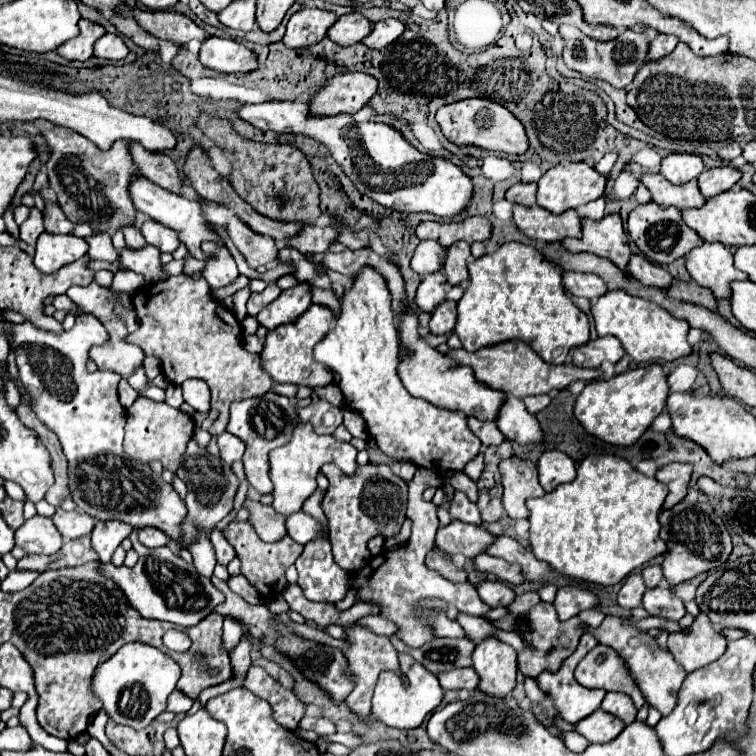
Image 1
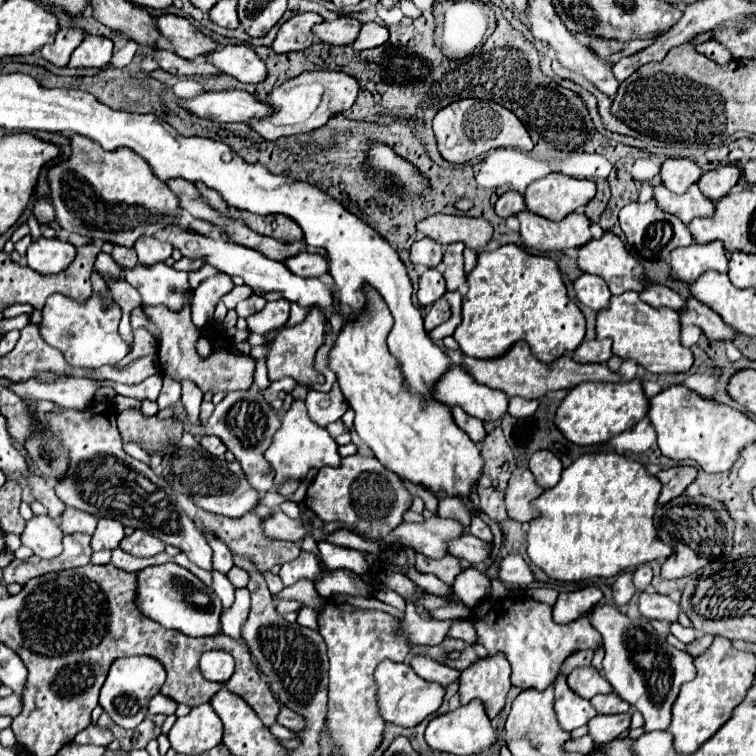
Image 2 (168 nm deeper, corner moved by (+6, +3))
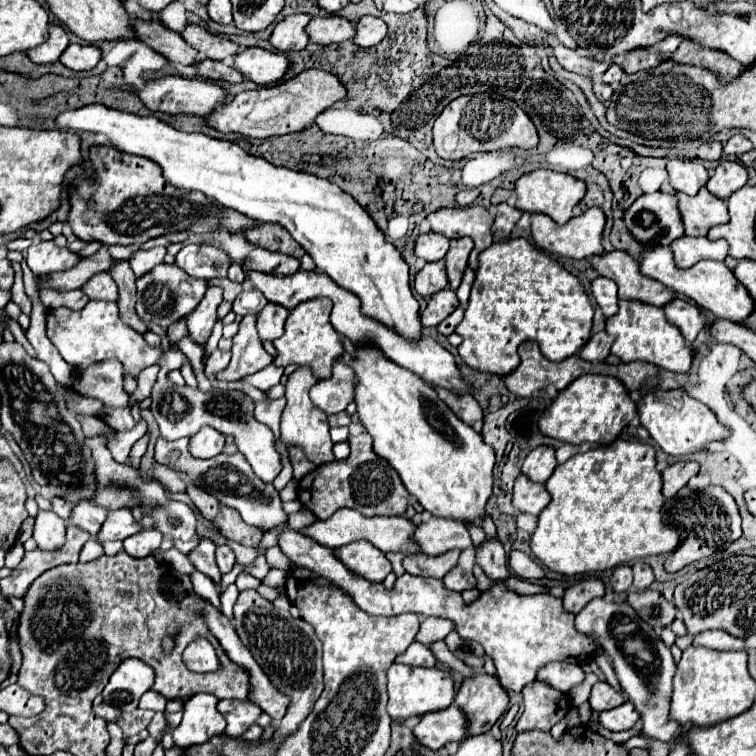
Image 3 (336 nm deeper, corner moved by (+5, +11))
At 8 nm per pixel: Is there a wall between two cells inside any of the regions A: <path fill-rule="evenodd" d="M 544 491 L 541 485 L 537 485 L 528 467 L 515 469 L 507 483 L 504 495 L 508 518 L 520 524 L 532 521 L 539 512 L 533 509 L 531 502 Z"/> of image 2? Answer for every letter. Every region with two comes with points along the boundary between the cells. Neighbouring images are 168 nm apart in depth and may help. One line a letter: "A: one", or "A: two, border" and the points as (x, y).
A: one

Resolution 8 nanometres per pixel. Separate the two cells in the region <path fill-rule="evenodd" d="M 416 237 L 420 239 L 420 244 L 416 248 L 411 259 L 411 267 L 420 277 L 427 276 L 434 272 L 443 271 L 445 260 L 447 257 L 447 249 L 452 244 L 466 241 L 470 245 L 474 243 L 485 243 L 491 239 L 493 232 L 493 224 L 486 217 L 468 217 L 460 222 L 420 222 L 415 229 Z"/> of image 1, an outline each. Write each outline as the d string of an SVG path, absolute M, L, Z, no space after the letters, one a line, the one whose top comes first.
M468 217L460 222L420 222L415 229L421 241L434 240L442 247L466 241L470 245L485 243L491 239L493 224L486 217Z
M434 240L420 241L411 259L411 267L420 277L443 271L447 248Z

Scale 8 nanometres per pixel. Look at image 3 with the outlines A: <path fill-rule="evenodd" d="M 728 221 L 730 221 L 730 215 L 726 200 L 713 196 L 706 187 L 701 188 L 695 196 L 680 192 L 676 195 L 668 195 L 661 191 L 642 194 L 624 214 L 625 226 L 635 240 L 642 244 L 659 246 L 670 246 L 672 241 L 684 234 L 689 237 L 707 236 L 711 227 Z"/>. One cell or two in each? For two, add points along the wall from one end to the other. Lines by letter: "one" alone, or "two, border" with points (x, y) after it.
A: two, border (676, 195), (677, 209), (681, 215), (684, 233)

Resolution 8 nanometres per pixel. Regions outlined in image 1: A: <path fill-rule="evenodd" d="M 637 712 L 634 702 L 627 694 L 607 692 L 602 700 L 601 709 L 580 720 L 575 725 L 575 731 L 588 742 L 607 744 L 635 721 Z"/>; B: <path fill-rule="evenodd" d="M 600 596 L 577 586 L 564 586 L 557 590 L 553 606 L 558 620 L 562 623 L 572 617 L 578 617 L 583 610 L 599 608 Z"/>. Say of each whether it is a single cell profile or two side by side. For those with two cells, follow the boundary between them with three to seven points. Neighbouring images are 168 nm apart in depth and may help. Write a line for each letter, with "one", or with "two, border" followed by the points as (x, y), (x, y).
A: two, border (600, 709), (616, 715), (626, 725)
B: one

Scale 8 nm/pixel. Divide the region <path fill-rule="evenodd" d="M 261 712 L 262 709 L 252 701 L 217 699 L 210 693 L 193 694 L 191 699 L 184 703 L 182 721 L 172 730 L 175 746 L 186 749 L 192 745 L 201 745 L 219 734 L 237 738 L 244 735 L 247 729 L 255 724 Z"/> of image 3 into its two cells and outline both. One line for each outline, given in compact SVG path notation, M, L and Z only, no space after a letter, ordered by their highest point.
M199 693L184 703L183 719L172 730L175 746L186 749L224 734L226 721L216 708L219 701L210 693Z
M220 699L216 708L226 721L224 734L231 738L244 735L249 727L255 724L262 709L252 701L238 699Z

